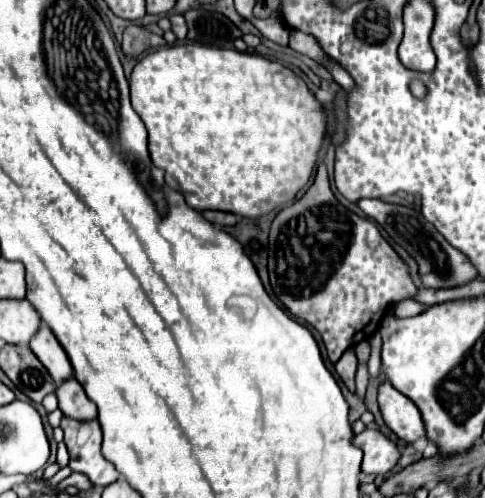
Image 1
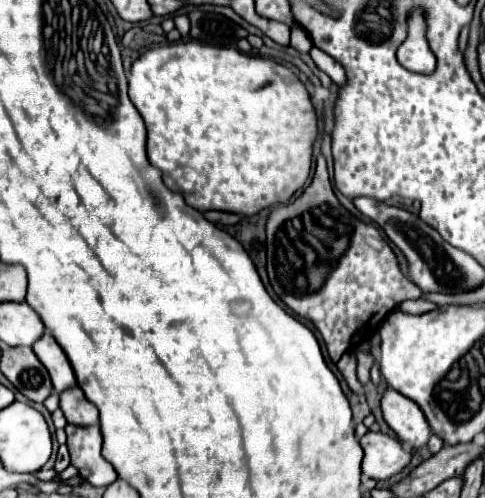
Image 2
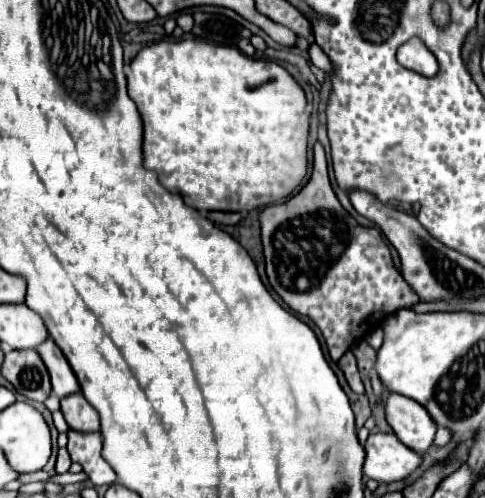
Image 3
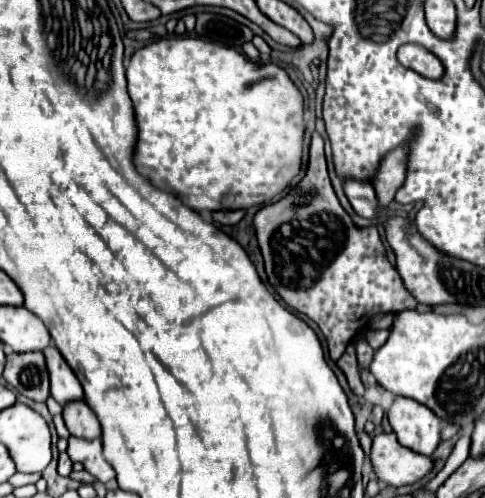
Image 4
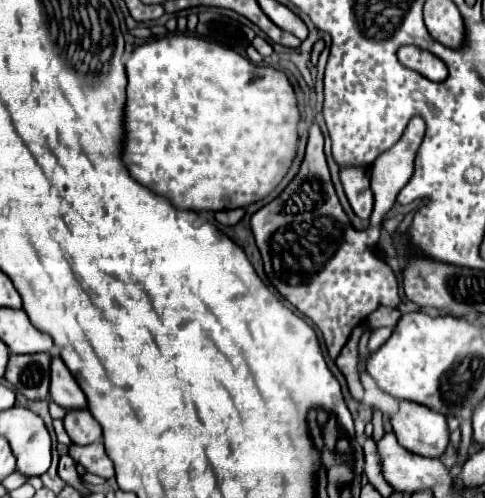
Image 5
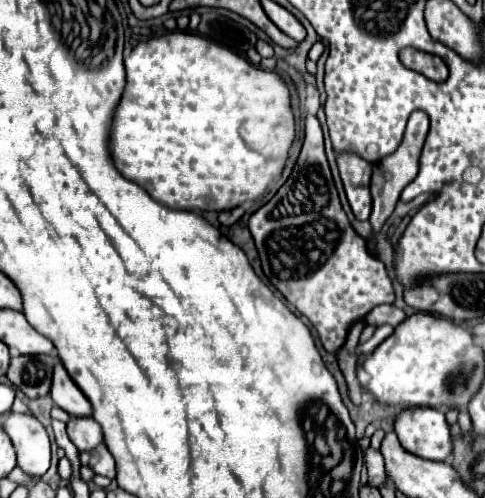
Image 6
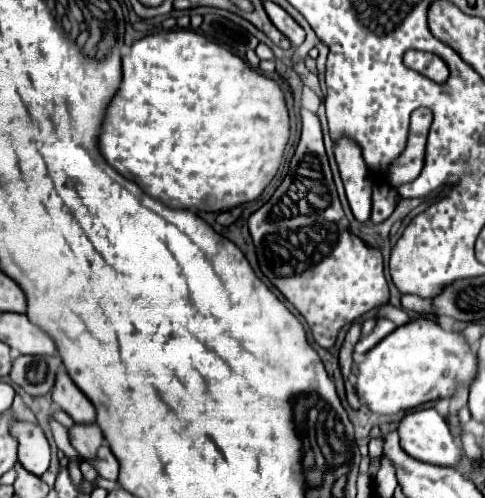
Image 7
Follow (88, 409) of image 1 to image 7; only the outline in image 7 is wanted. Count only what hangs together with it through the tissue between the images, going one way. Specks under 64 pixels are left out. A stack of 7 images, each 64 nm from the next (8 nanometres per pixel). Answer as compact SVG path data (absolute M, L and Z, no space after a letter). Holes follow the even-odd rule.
M74 424L70 430L70 444L80 454L80 458L96 458L104 436L98 424Z

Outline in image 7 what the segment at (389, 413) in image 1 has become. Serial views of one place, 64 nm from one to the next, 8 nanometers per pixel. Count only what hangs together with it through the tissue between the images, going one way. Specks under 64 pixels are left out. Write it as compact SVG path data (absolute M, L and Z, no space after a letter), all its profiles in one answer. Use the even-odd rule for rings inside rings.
M426 408L426 410L416 410L410 412L402 418L400 428L400 446L404 452L408 452L412 458L426 462L426 464L434 464L434 466L446 466L446 468L456 468L462 460L462 448L454 442L450 428L446 424L446 420L434 410L434 408Z

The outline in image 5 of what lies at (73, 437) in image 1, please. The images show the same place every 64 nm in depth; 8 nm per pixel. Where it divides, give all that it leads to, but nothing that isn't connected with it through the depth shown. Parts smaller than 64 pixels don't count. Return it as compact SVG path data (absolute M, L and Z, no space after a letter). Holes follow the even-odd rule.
M102 442L88 444L88 446L72 444L70 446L70 456L74 458L74 462L82 464L92 474L98 474L102 478L112 478L114 476L114 464L108 458Z

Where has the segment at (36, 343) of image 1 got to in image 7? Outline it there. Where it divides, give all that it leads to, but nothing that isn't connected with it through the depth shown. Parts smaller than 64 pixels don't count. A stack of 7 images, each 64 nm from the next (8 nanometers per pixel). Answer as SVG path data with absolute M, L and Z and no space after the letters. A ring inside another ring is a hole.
M62 370L56 378L56 384L52 388L52 400L54 404L64 410L76 424L94 424L96 422L96 408L92 402L72 384L70 376Z

